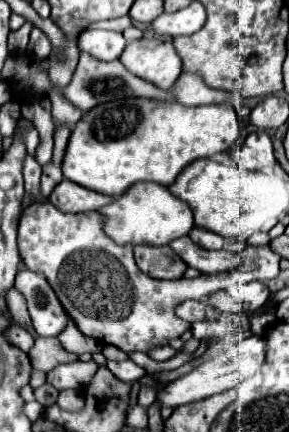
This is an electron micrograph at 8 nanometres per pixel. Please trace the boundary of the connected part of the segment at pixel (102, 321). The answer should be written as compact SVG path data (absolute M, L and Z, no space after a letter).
M33 203L23 209L21 219L19 219L17 247L21 253L21 261L27 269L39 271L45 275L45 279L53 287L55 295L59 297L63 309L73 319L75 327L85 337L91 337L99 343L115 345L123 351L149 353L151 349L167 345L171 339L181 337L185 331L189 331L191 325L185 325L185 321L181 321L175 315L175 307L181 305L181 301L195 299L195 279L183 277L179 281L159 281L159 279L147 277L135 265L133 247L131 245L125 245L125 247L115 245L103 233L101 225L103 225L103 219L97 211L69 215L69 213L55 209L51 203Z

